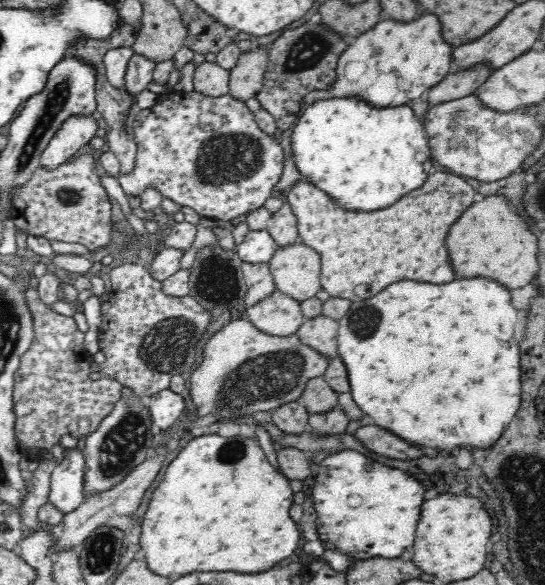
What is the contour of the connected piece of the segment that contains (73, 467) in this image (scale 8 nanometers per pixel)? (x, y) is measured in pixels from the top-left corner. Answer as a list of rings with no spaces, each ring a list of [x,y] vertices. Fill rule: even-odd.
[[[74,448],[66,452],[63,462],[58,464],[51,474],[47,502],[63,514],[79,508],[87,499],[83,492],[85,469],[83,453]]]

